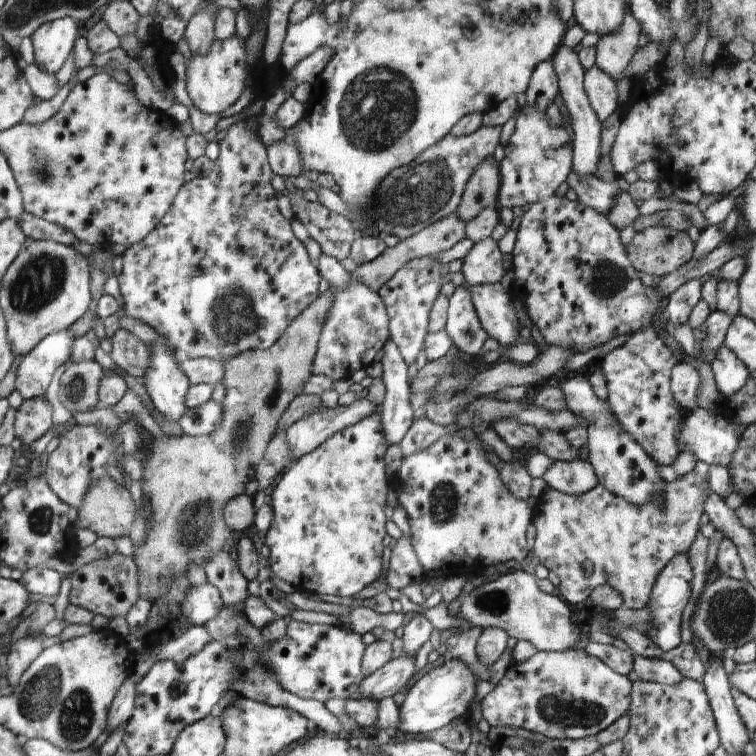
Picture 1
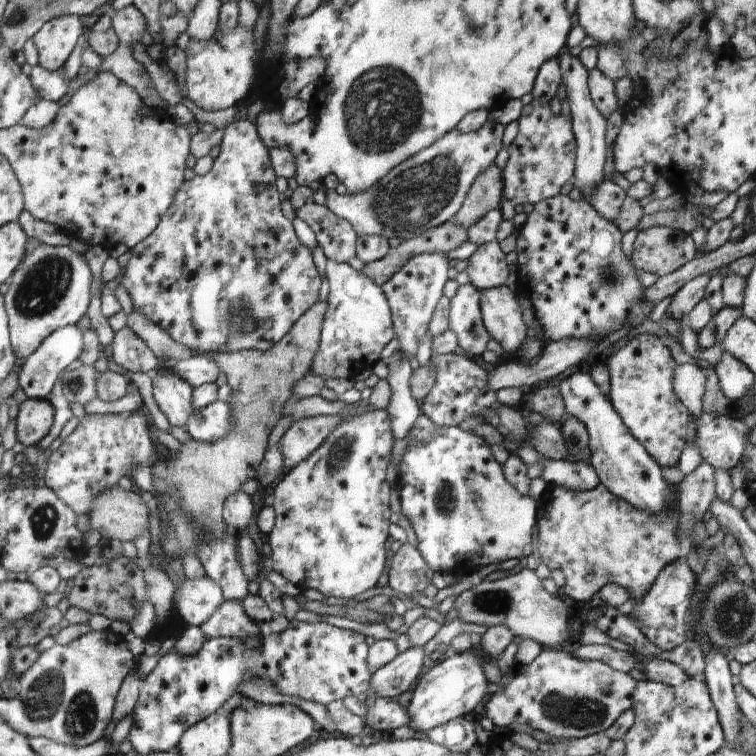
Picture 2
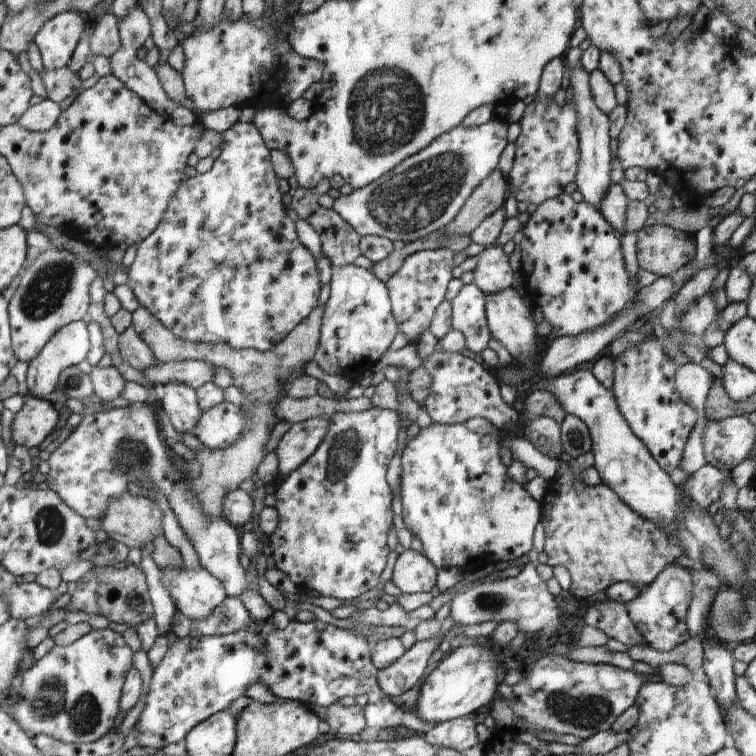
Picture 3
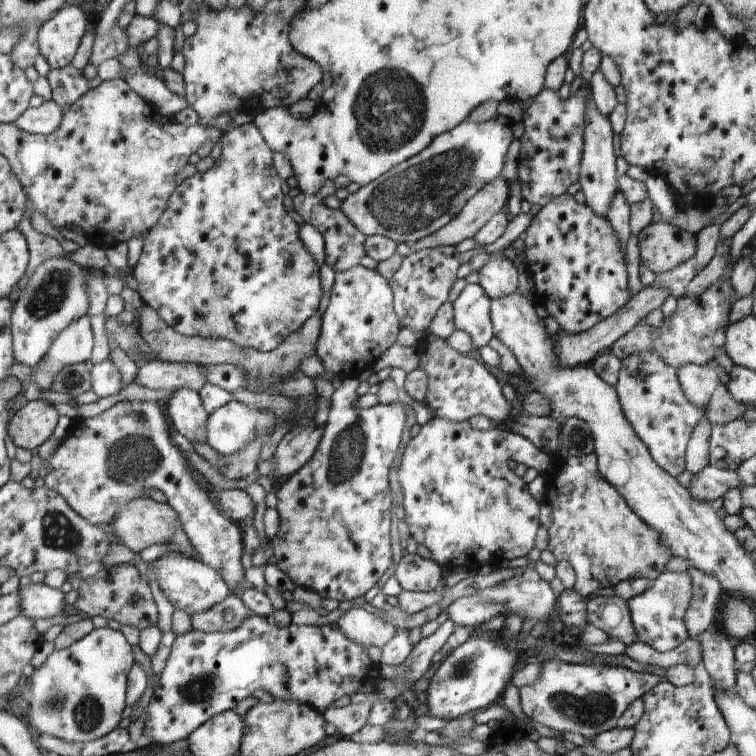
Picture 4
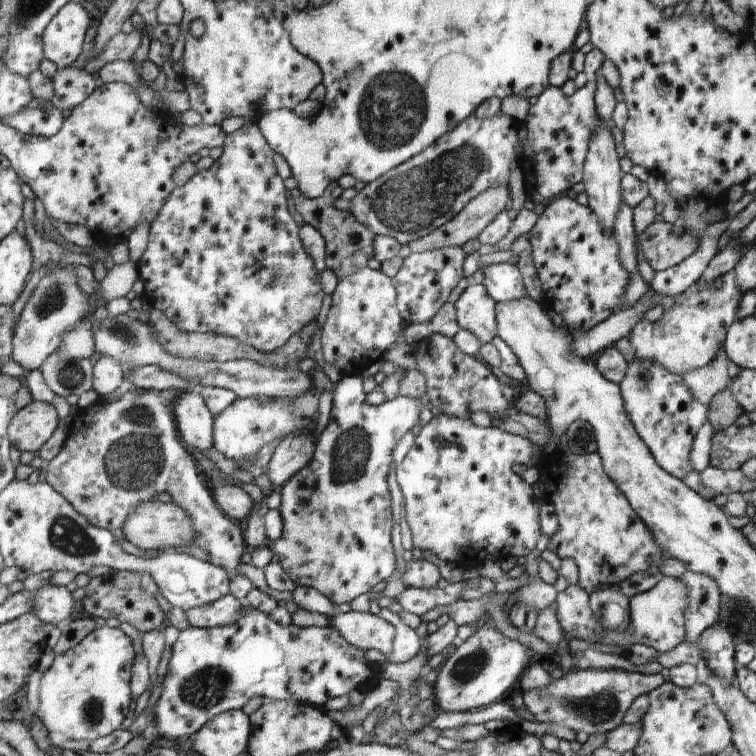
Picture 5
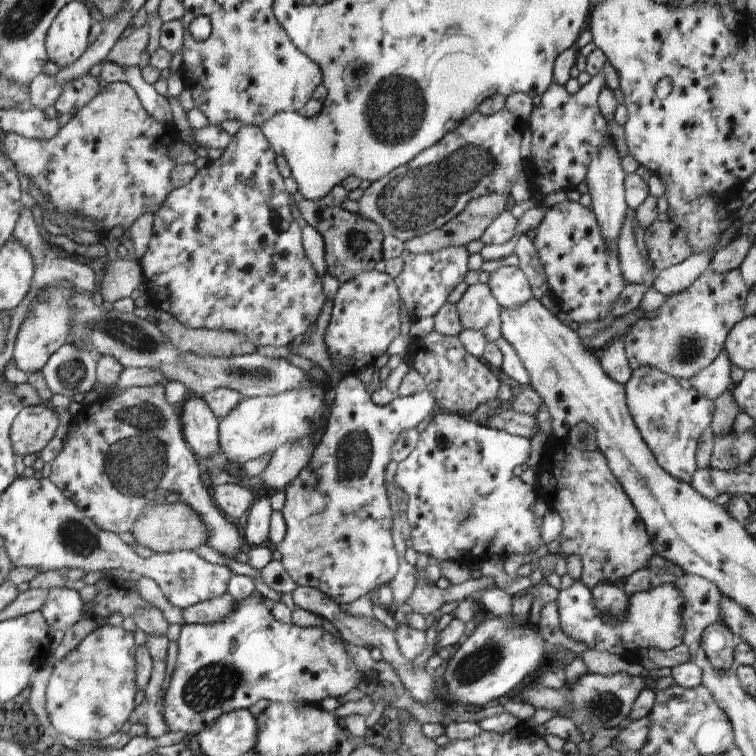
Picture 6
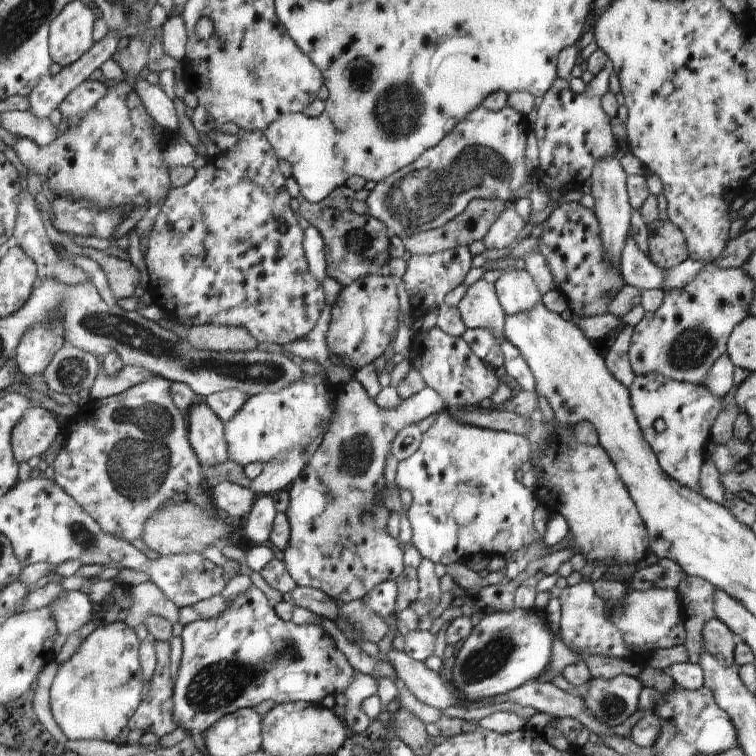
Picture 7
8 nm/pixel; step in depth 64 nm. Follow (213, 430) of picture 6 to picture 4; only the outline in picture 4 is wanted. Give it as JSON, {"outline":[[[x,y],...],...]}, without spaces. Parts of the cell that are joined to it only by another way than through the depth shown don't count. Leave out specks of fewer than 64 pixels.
{"outline":[[[179,388],[166,399],[166,410],[174,429],[178,430],[187,445],[200,441],[208,442],[209,410],[202,395],[191,388]]]}

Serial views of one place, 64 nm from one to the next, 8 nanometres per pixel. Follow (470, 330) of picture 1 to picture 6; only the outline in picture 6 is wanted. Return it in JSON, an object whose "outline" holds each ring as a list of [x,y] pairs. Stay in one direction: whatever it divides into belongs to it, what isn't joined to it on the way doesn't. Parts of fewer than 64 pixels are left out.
{"outline":[[[486,283],[470,285],[455,305],[464,329],[482,331],[488,343],[501,337],[502,308]]]}

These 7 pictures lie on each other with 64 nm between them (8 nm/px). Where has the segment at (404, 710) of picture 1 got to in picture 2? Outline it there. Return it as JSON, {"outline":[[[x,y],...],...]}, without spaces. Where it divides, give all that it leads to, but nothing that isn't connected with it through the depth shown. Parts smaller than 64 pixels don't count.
{"outline":[[[470,652],[456,653],[455,656],[430,667],[430,670],[420,678],[406,708],[410,717],[409,727],[416,732],[426,733],[458,716],[468,716],[468,712],[480,704],[484,694],[486,694],[486,678],[484,672],[480,670],[478,660]]]}

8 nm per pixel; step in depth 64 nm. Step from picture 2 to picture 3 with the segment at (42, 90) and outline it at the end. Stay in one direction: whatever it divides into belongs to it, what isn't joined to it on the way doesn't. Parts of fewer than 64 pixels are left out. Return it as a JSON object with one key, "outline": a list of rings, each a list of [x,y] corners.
{"outline":[[[70,66],[58,70],[44,69],[39,74],[47,88],[48,98],[58,104],[66,106],[83,91],[80,74]]]}

